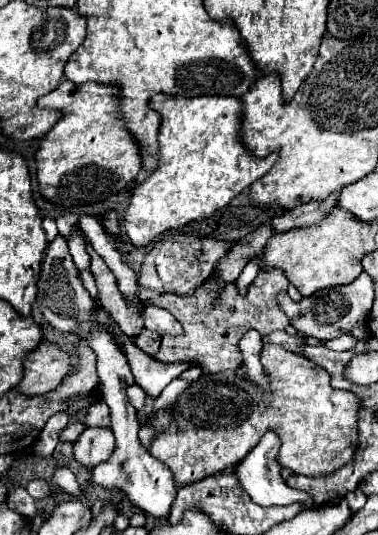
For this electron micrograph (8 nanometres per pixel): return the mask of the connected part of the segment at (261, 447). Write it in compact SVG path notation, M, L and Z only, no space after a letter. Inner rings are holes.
M266 433L260 443L234 467L234 475L240 483L240 487L252 497L254 503L262 505L262 507L272 507L272 505L292 505L292 503L300 503L302 509L314 509L314 503L312 503L312 497L304 491L296 491L296 489L290 489L284 479L280 477L280 465L276 461L276 455L278 455L278 437L274 433Z

